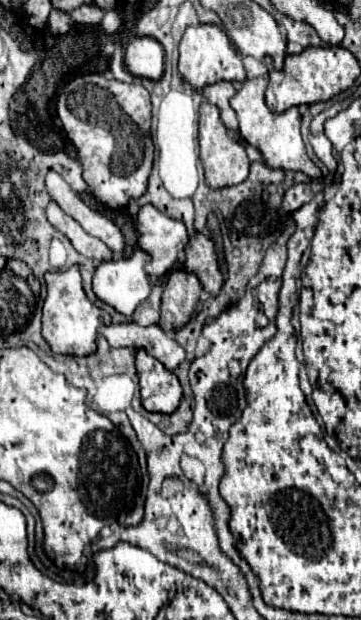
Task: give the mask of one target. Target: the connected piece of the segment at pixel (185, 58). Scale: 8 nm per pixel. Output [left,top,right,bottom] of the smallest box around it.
[179,23,247,89]

